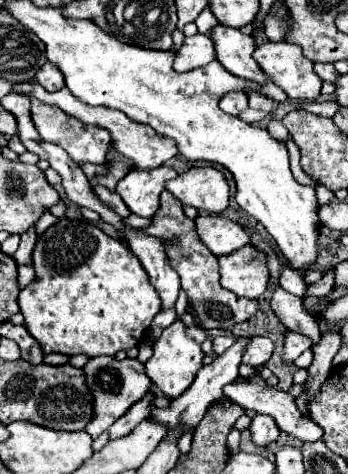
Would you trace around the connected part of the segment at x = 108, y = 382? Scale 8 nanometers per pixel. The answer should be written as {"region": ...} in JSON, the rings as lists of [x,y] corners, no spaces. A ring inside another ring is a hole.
{"region":[[[97,357],[91,359],[85,367],[83,367],[85,375],[87,375],[87,385],[95,397],[95,417],[91,419],[91,423],[85,427],[85,431],[91,437],[101,435],[105,429],[109,429],[121,415],[125,415],[125,411],[139,399],[143,399],[143,395],[149,391],[151,387],[151,379],[145,373],[145,367],[139,359],[129,359],[125,357],[123,361],[115,359],[115,357]]]}

